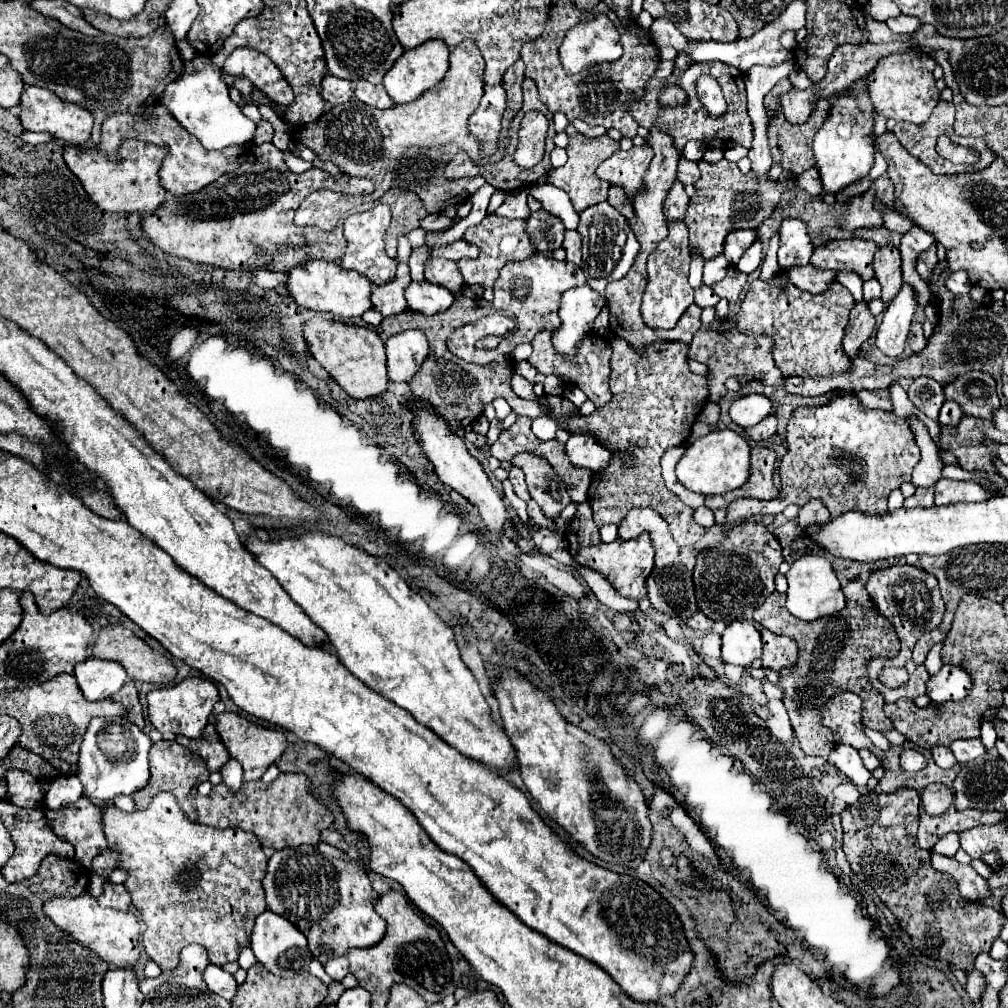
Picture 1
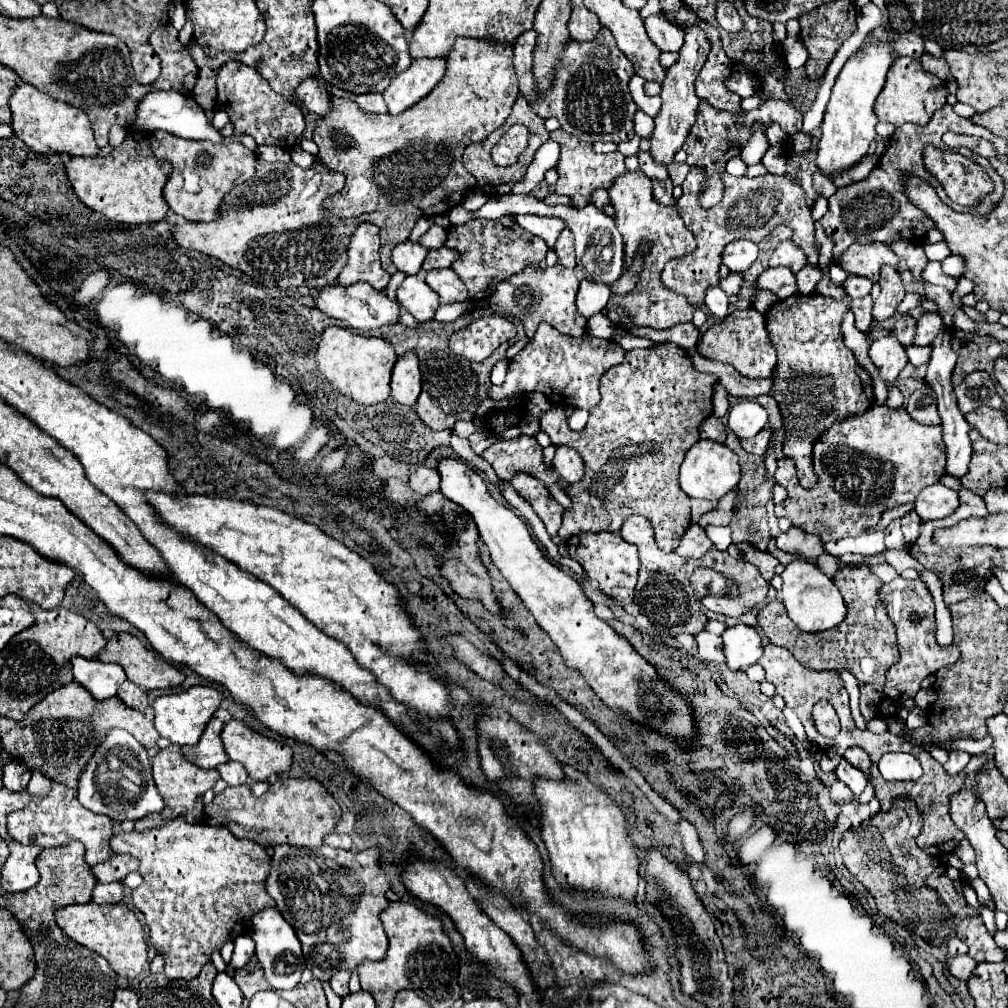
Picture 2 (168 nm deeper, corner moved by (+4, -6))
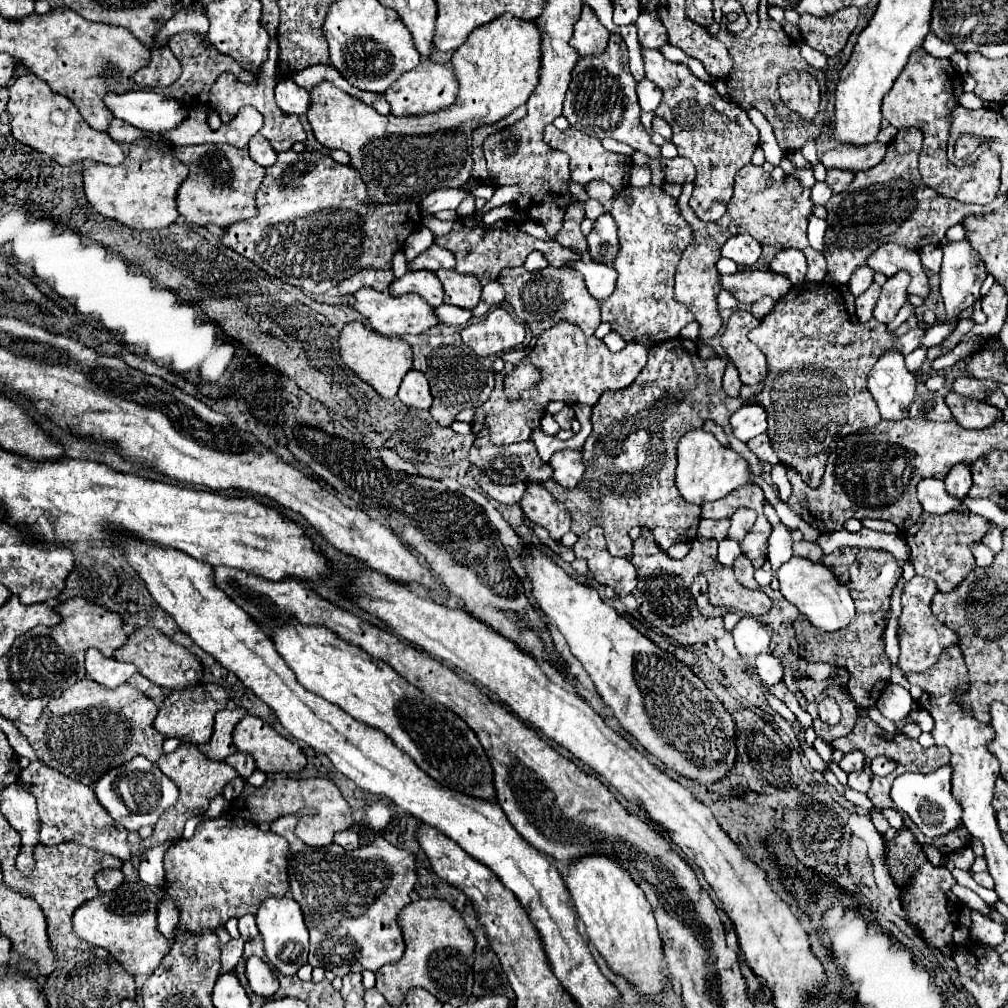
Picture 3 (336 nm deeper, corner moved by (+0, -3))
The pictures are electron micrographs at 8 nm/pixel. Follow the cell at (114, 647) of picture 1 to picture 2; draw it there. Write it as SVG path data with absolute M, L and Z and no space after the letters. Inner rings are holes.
M119 632L113 638L109 638L107 644L105 644L105 648L101 650L101 654L97 654L97 660L101 660L101 662L115 662L115 664L123 666L127 678L133 684L137 684L139 688L143 688L143 690L173 688L173 686L179 686L185 680L185 676L173 664L165 662L153 650L147 650L141 640L137 640L133 634L127 634L127 632Z

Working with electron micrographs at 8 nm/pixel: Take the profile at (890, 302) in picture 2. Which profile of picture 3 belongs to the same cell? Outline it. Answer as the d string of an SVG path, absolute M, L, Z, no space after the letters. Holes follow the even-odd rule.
M899 271L895 277L889 277L887 283L883 285L881 297L875 305L873 317L879 323L889 323L893 321L893 317L897 315L897 311L903 307L903 303L907 301L907 285L911 283L909 275L905 271Z

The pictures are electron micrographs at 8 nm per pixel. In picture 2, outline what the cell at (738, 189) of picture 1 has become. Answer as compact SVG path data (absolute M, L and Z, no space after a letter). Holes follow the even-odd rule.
M691 168L685 182L683 182L683 196L677 200L677 210L685 222L685 226L693 232L697 240L697 248L687 254L673 258L667 262L663 270L663 284L679 294L685 294L693 306L701 306L705 298L705 290L709 286L719 284L719 266L721 266L721 252L723 246L737 240L747 238L753 242L761 242L775 226L785 224L793 228L793 242L805 252L807 262L817 266L817 248L815 248L815 228L811 210L807 208L805 192L799 184L791 182L787 176L765 174L757 178L737 178L731 174L721 174L721 182L725 182L723 200L713 206L713 210L701 208L701 190L705 188L705 170Z

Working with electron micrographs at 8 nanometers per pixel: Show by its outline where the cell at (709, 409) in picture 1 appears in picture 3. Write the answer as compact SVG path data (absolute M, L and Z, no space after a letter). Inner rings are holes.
M733 363L727 365L725 369L725 375L723 375L723 389L729 397L739 397L739 389L741 389L741 379L739 379L739 373L737 373L737 367Z

